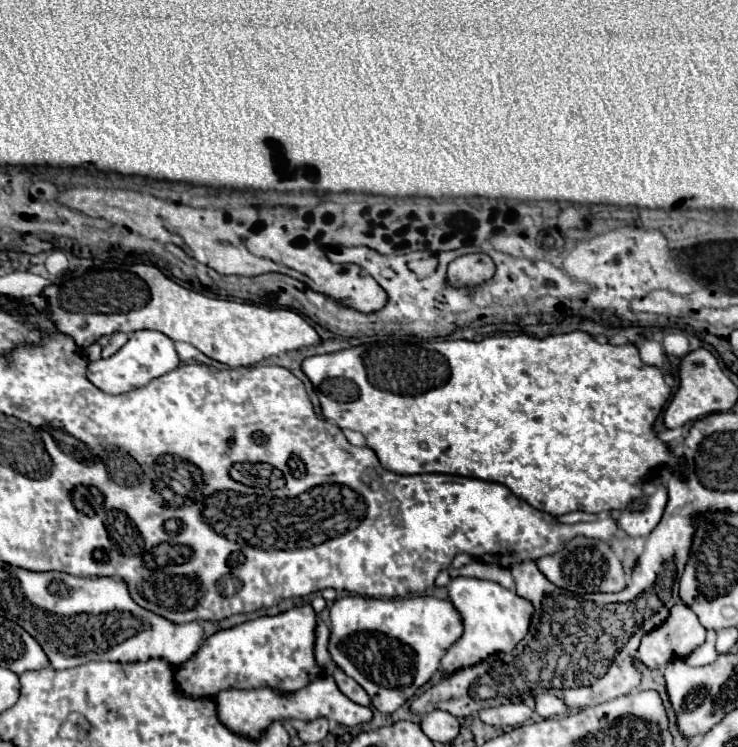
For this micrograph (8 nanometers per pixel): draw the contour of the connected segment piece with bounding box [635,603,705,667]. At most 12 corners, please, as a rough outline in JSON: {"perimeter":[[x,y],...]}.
{"perimeter":[[683,603],[635,653],[647,667],[687,657],[705,627]]}

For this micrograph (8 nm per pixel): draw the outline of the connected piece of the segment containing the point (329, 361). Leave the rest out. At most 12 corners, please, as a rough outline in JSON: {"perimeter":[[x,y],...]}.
{"perimeter":[[585,331],[301,361],[397,475],[627,509],[671,395]]}

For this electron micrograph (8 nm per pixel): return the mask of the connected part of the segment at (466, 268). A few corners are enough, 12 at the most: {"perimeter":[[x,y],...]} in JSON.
{"perimeter":[[471,253],[449,265],[455,287],[491,279],[495,263],[485,253]]}

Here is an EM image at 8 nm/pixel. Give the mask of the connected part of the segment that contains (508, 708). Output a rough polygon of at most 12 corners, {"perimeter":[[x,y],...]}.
{"perimeter":[[525,703],[479,711],[487,725],[523,725],[531,717]]}

